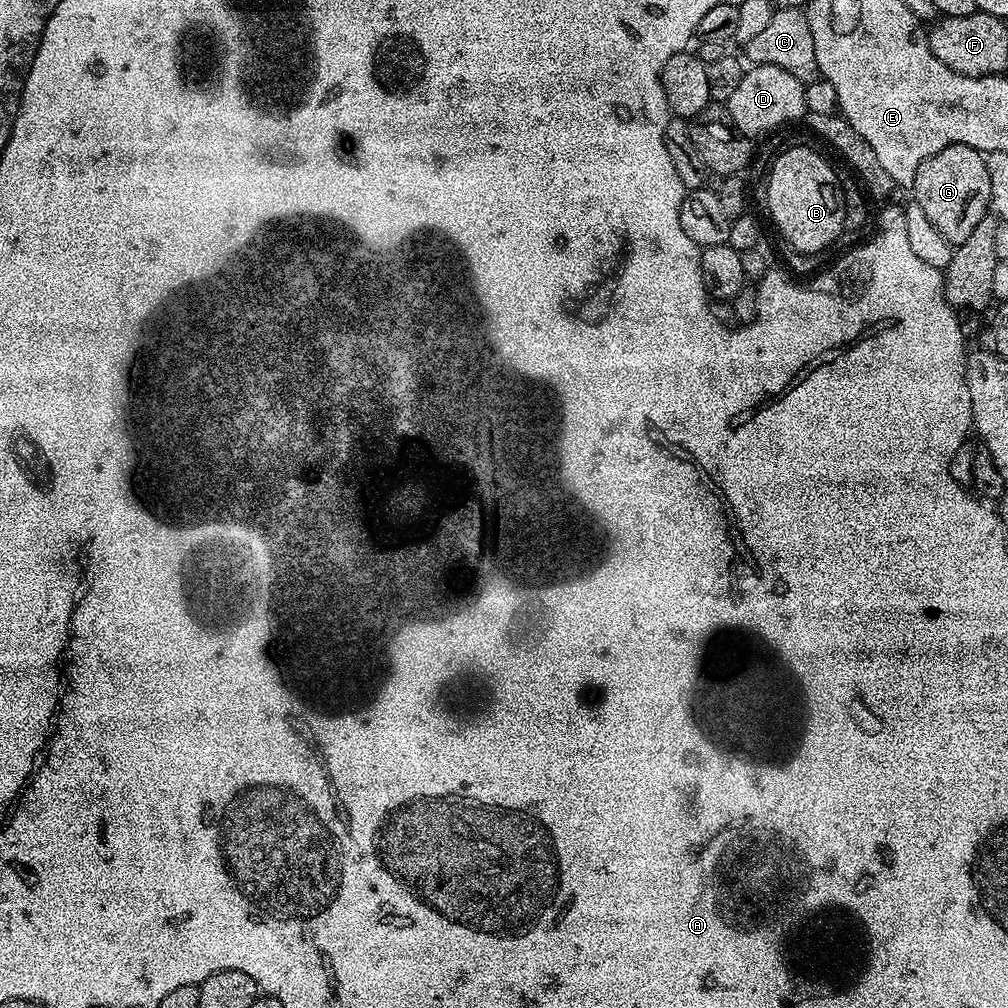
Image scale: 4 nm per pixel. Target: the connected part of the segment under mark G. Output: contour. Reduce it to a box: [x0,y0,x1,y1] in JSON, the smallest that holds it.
[911,144,992,246]

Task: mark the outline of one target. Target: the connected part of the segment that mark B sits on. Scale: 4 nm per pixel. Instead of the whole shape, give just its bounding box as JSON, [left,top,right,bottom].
[768,148,844,252]

